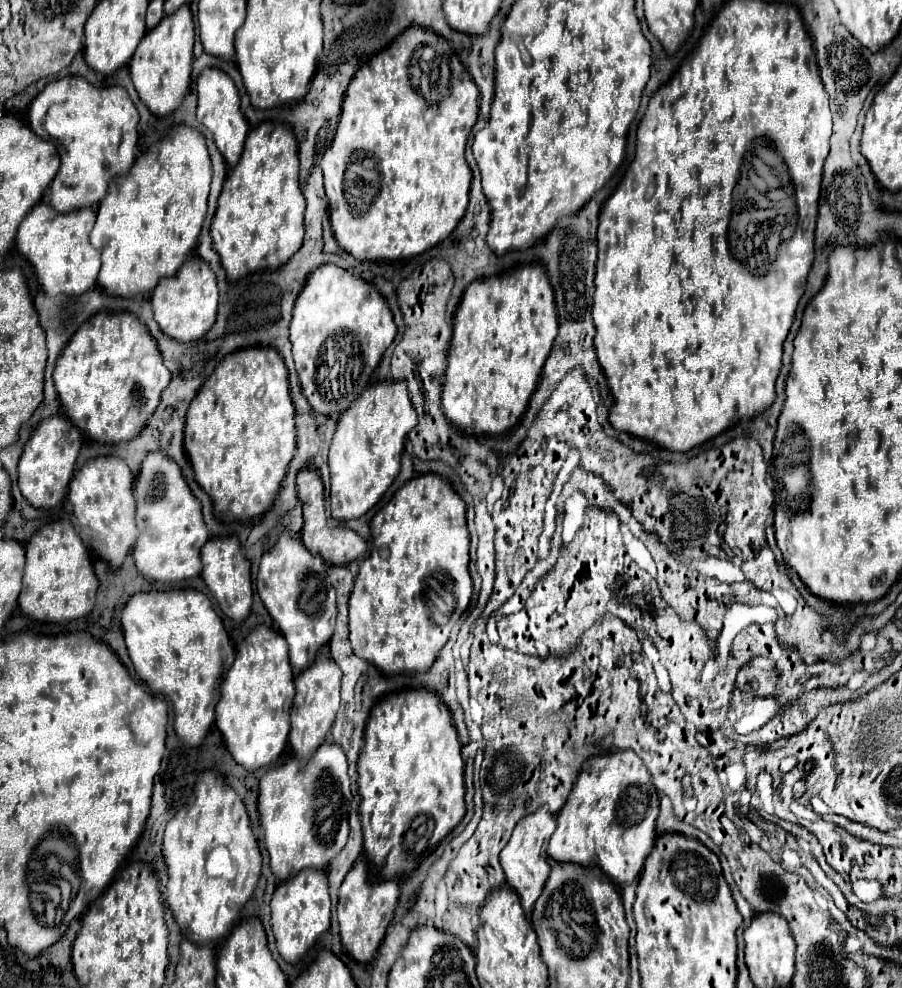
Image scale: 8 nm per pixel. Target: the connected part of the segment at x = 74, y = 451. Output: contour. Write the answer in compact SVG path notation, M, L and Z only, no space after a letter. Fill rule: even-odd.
M51 416L35 428L19 460L19 488L33 508L49 510L55 508L59 502L63 502L75 470L79 448L81 448L81 432L75 430L75 426L71 426L71 422L65 416Z

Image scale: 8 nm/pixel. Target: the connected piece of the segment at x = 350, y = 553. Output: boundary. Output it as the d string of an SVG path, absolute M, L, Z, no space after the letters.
M305 468L305 470L299 472L299 476L297 476L297 492L299 492L299 502L303 504L303 516L305 516L301 542L311 554L319 554L325 562L329 562L333 566L345 566L345 564L353 562L355 558L359 558L359 556L363 556L367 552L367 542L355 530L343 530L343 528L333 530L333 528L327 526L323 482L321 482L321 478L319 478L319 474L315 470Z

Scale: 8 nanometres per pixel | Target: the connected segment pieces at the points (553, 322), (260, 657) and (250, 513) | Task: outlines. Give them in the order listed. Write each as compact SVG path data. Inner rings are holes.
M527 264L509 274L475 280L463 294L453 320L453 338L443 378L443 412L447 420L467 436L495 436L511 430L523 418L529 398L537 388L543 364L551 352L559 322L555 318L555 298L543 266Z
M257 626L237 648L235 662L223 676L221 698L217 702L215 724L237 764L261 768L277 762L287 746L293 696L295 684L287 640L273 628Z
M255 346L229 354L201 386L185 418L185 452L197 484L213 502L215 518L219 522L261 518L281 490L297 440L295 406L279 352Z

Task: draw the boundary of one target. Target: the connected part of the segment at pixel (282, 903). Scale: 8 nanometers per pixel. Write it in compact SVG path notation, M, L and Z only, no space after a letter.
M303 870L299 878L291 878L291 882L281 882L271 900L271 930L275 936L275 944L285 962L299 962L315 942L329 930L331 926L331 900L327 874L323 870Z

